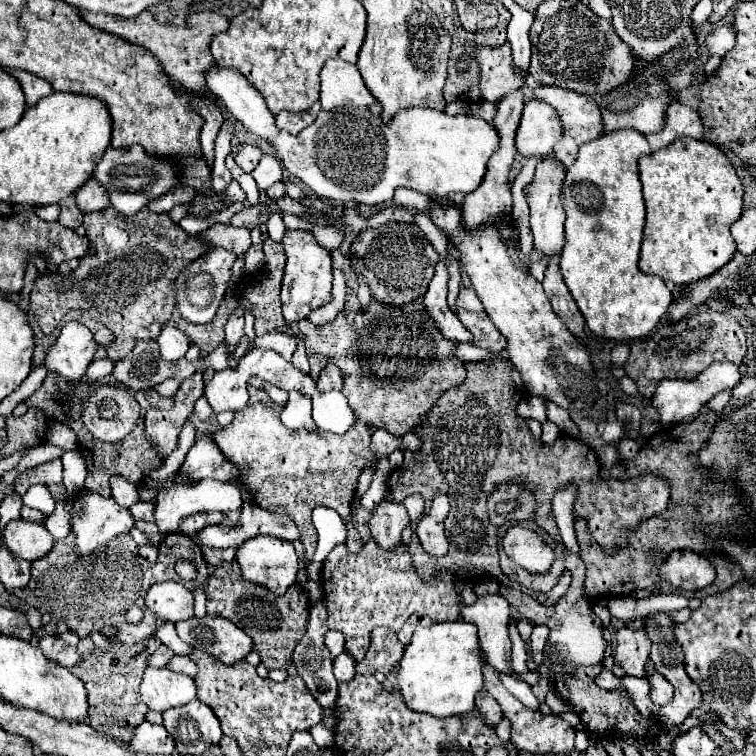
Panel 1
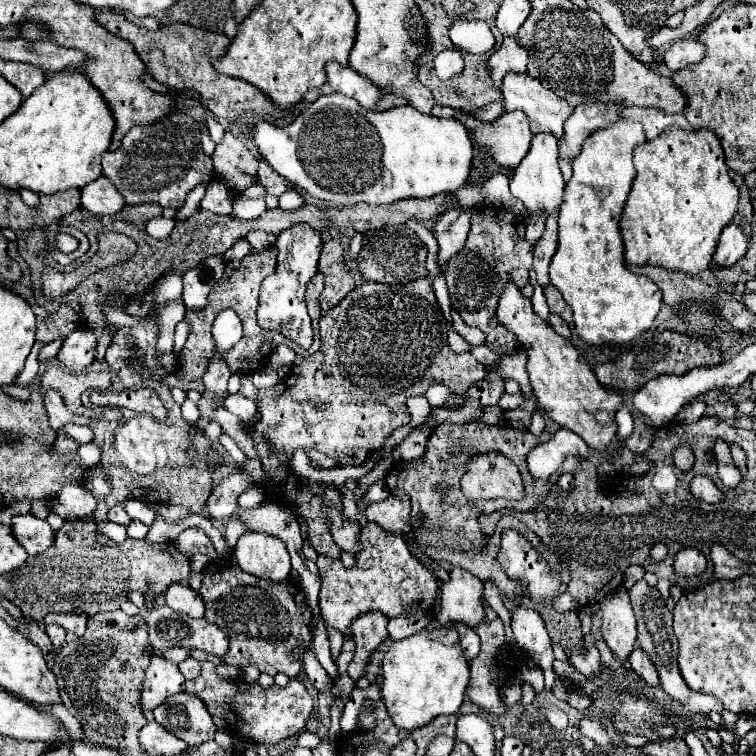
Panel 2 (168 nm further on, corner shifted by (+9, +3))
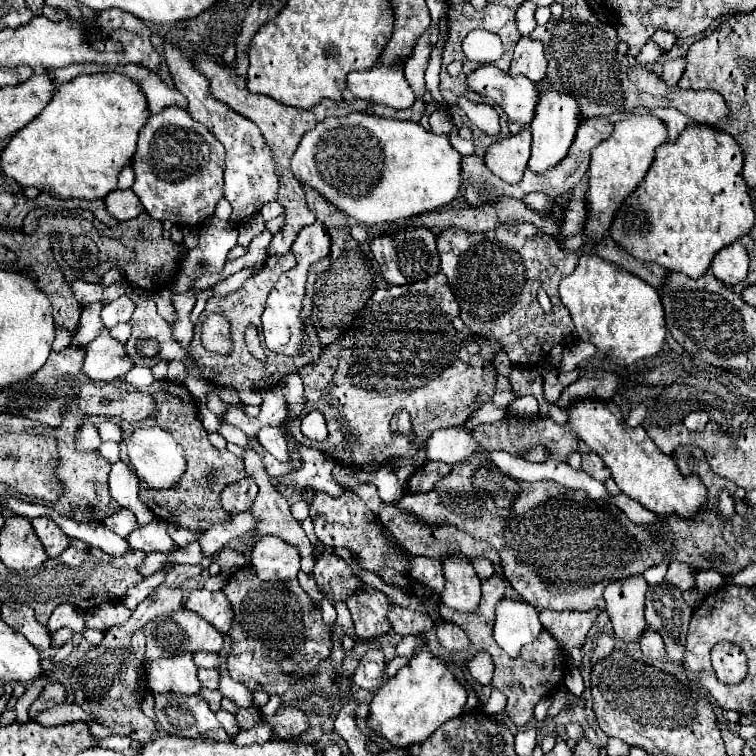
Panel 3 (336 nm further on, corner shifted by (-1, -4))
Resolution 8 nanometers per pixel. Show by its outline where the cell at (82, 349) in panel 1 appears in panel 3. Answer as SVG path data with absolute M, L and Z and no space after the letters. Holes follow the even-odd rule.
M107 329L85 347L83 371L93 381L121 379L133 367L131 357L125 353L125 345L115 341Z

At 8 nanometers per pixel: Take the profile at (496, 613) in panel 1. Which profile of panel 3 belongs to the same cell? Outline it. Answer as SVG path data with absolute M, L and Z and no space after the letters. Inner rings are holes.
M451 555L443 559L443 577L445 589L441 591L441 599L447 607L473 613L479 607L481 599L481 581L471 567L469 559L463 555Z

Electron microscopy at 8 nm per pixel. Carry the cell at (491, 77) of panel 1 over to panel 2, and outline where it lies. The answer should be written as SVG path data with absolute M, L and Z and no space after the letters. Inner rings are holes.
M503 38L499 50L489 56L487 68L491 72L493 86L501 88L501 80L507 76L507 72L527 70L527 50L515 38Z

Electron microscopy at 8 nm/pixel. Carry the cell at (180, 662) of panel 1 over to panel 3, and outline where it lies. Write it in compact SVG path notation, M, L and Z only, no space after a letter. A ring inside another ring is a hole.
M199 669L199 681L207 689L219 689L219 671L217 669Z

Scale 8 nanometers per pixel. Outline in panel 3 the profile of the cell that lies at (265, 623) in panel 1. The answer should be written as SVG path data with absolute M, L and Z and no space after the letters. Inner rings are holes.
M245 565L223 587L223 593L231 601L235 613L229 633L233 647L227 657L227 671L249 691L261 689L269 695L283 695L295 685L295 675L279 671L279 661L291 659L299 663L299 673L307 677L331 655L331 631L321 617L319 605L309 599L299 581L261 581L255 569Z

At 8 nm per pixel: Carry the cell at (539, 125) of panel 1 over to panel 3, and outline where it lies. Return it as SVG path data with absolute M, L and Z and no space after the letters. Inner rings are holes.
M521 129L517 135L493 143L485 153L485 165L493 175L507 183L519 183L529 161L531 131Z

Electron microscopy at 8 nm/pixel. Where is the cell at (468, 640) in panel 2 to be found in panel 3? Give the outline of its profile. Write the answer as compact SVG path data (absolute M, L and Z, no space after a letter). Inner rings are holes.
M439 621L435 625L435 633L437 633L437 639L439 643L447 649L447 651L465 651L469 647L469 639L467 635L463 633L461 627L453 625L453 623L445 623L445 621Z

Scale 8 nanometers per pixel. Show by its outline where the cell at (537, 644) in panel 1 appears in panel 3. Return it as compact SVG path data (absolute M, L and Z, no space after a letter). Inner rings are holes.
M501 599L497 603L493 639L509 657L517 657L521 647L531 643L541 629L543 625L533 605L513 599Z

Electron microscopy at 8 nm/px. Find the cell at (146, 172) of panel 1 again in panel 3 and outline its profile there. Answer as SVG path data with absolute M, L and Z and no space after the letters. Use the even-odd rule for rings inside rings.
M169 105L161 113L151 115L139 135L133 161L133 191L153 219L201 227L201 223L213 217L215 205L223 197L223 167L225 151L215 135L193 121L185 109Z

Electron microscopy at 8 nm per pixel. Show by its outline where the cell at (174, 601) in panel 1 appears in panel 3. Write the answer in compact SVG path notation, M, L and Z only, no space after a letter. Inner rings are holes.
M205 589L193 591L187 597L185 607L189 611L201 615L215 629L219 629L223 635L229 633L231 619L233 619L233 607L231 607L229 599L223 595L223 591L217 591L217 593L211 593L211 591L205 591Z

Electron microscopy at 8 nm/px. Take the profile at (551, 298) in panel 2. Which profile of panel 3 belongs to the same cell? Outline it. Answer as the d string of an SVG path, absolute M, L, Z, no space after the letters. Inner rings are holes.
M531 223L497 227L485 233L469 233L449 227L439 233L437 249L441 271L447 275L451 291L461 307L463 323L477 335L495 339L505 347L513 365L537 367L555 345L567 347L577 341L569 311L563 307L557 285L579 263L575 251L565 251L547 235L541 235ZM545 287L553 309L545 313L537 303L537 291Z

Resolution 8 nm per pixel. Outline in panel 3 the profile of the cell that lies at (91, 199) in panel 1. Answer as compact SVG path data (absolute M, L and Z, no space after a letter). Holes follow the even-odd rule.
M127 189L127 191L113 191L105 197L105 203L107 203L107 211L117 217L119 221L129 221L133 217L139 217L141 213L145 213L145 207L143 203L139 201L139 197Z

